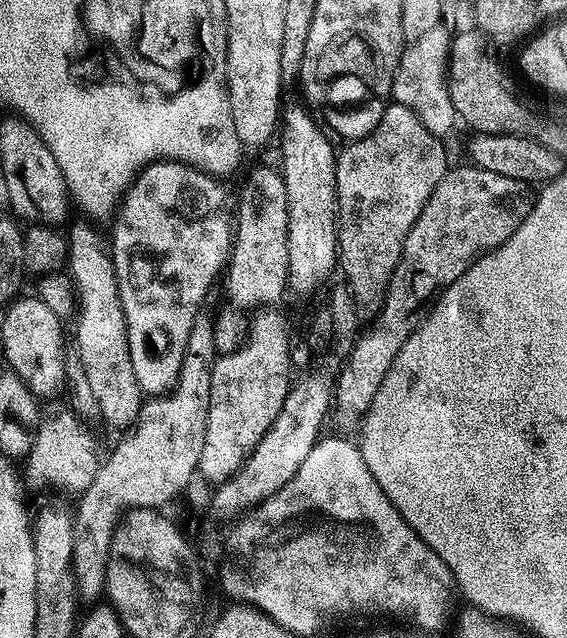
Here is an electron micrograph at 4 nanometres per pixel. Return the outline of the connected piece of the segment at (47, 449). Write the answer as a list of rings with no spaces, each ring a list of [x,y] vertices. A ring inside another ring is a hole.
[[[72,410],[46,415],[37,431],[33,449],[24,461],[24,479],[37,488],[45,488],[54,480],[59,487],[74,494],[85,492],[87,486],[95,482],[95,474],[103,463],[103,452],[97,449],[97,440],[85,424],[88,423]]]

